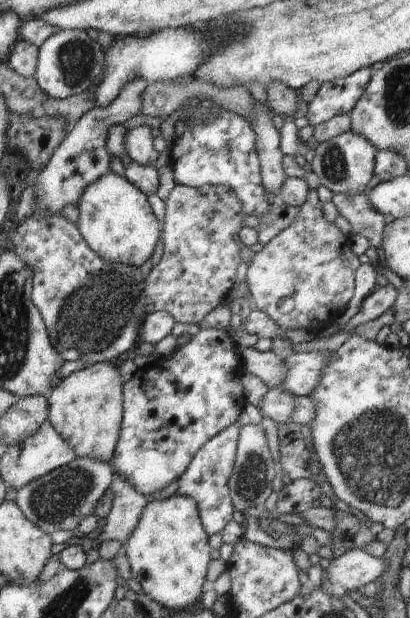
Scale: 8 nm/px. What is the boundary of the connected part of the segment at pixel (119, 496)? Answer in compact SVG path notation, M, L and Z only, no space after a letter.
M116 472L114 474L110 489L114 498L112 509L103 530L93 538L100 544L108 540L118 540L124 549L150 499L136 492L122 476L118 476Z

